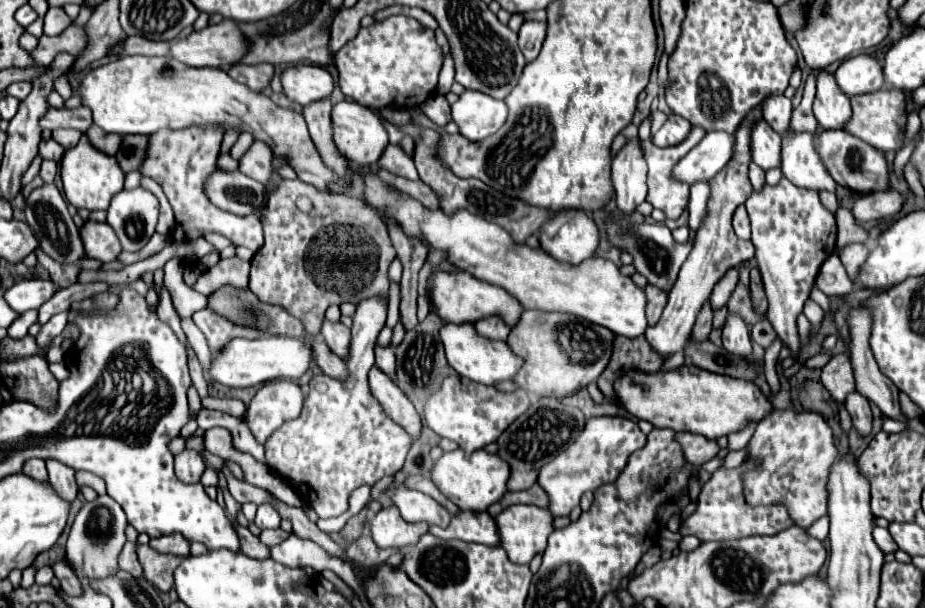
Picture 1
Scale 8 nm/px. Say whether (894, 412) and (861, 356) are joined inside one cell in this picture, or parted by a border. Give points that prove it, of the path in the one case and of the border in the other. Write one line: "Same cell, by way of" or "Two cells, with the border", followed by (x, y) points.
Same cell, by way of (893, 412), (869, 385)

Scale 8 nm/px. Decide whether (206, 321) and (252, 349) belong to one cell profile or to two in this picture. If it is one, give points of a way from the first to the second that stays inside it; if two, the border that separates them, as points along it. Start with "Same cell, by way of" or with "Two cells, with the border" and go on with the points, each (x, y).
Two cells, with the border (213, 355), (219, 354), (224, 346), (227, 346), (236, 338), (255, 340), (263, 338), (265, 335)

